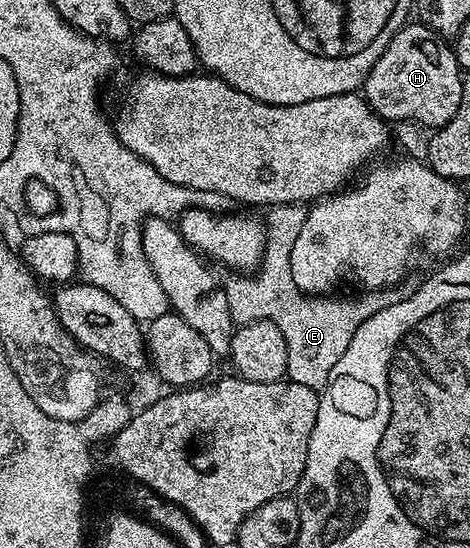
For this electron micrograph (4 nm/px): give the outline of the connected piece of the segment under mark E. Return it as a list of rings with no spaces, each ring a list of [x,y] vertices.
[[[301,204],[272,207],[263,218],[265,254],[259,272],[252,276],[226,277],[223,285],[234,323],[267,320],[275,324],[283,332],[283,340],[287,340],[288,381],[320,391],[331,376],[331,368],[347,352],[347,344],[351,344],[351,336],[355,336],[359,324],[387,308],[395,298],[389,292],[361,292],[358,298],[345,299],[302,294],[291,274],[291,244],[295,244],[295,236],[303,228],[306,213],[306,207]]]

